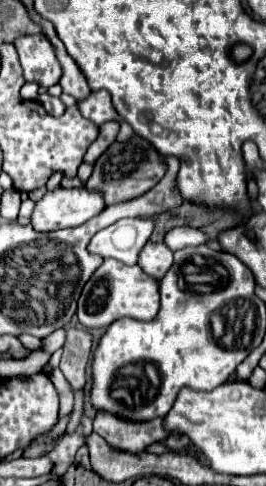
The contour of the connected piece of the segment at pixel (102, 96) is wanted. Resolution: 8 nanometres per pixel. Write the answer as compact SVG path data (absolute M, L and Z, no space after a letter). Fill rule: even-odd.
M91 91L91 95L87 99L81 99L77 103L77 107L85 119L91 119L97 125L107 123L109 119L121 121L117 111L113 111L113 105L111 105L107 91Z

